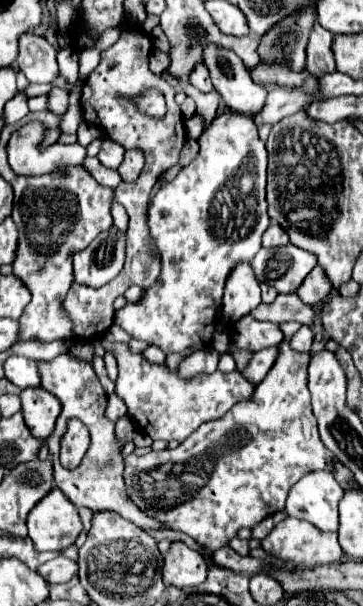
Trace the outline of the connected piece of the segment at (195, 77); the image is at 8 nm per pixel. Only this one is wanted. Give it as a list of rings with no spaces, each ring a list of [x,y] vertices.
[[[198,65],[198,69],[194,69],[194,73],[190,75],[190,83],[192,83],[196,89],[200,89],[202,93],[214,91],[214,85],[212,85],[212,81],[210,81],[210,73],[208,73],[206,65]]]

